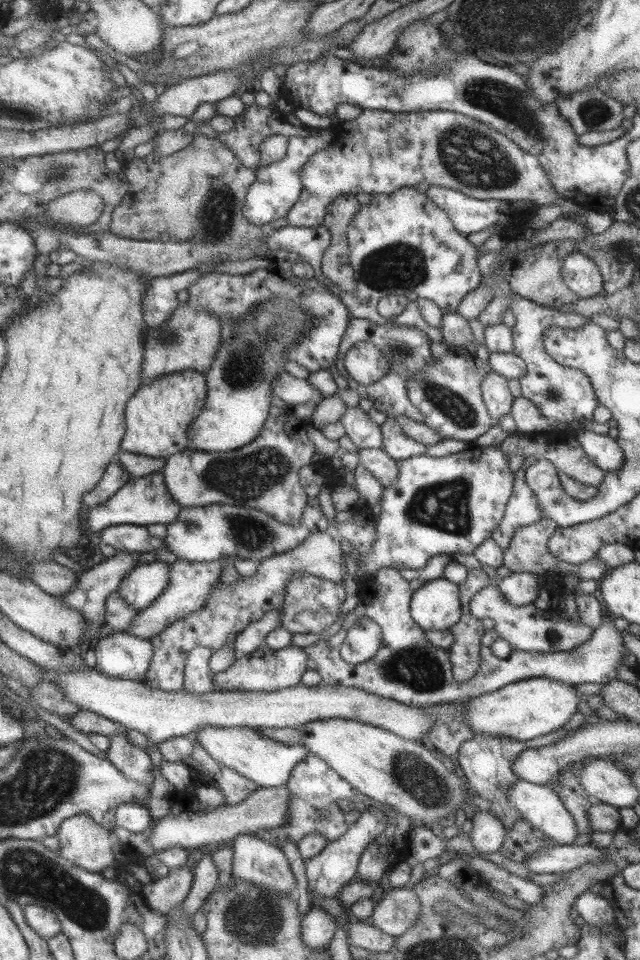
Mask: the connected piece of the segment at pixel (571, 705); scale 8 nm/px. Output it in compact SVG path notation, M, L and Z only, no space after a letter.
M534 676L470 699L462 712L464 722L476 735L506 736L524 742L563 728L572 715L579 712L578 703L580 693L575 685L546 676Z

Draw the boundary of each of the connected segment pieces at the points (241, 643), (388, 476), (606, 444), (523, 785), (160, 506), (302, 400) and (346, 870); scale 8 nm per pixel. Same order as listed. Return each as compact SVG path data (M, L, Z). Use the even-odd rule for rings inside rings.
M282 606L270 611L257 621L252 621L240 632L234 642L234 647L236 647L239 656L252 653L264 644L266 634L272 632L280 623L280 610L282 610Z
M364 448L359 450L359 464L371 472L383 487L389 487L398 480L400 473L399 462L382 449Z
M578 428L576 438L584 449L584 453L604 472L620 470L624 462L624 454L617 440L608 435L594 433L592 428Z
M520 779L504 795L506 795L506 798L503 797L503 801L506 804L509 804L511 808L516 808L523 819L533 828L556 840L555 842L558 845L573 844L576 837L578 837L576 820L572 817L572 814L568 813L560 796L549 785L533 784Z
M154 472L148 476L134 477L126 482L114 496L104 503L89 507L88 526L92 532L102 532L104 528L118 524L148 526L149 524L168 524L176 521L181 511L180 504L170 496L162 472Z
M284 372L278 375L279 380L272 386L272 392L284 400L291 408L298 404L318 404L324 398L308 380L296 378Z
M379 809L366 810L361 818L338 840L329 841L327 846L312 859L305 862L308 881L307 890L310 896L320 898L338 898L343 885L353 881L356 876L360 858L374 838L381 836L387 826L386 814Z

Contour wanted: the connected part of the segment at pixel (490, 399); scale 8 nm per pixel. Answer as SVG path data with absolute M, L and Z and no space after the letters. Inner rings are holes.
M491 371L483 381L481 387L483 399L493 424L499 424L500 416L508 414L514 402L507 379L496 372Z

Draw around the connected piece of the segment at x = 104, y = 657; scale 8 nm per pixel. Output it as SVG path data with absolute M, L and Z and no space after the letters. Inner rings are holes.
M106 631L95 646L95 655L94 669L102 674L142 683L154 656L154 645L126 632Z

